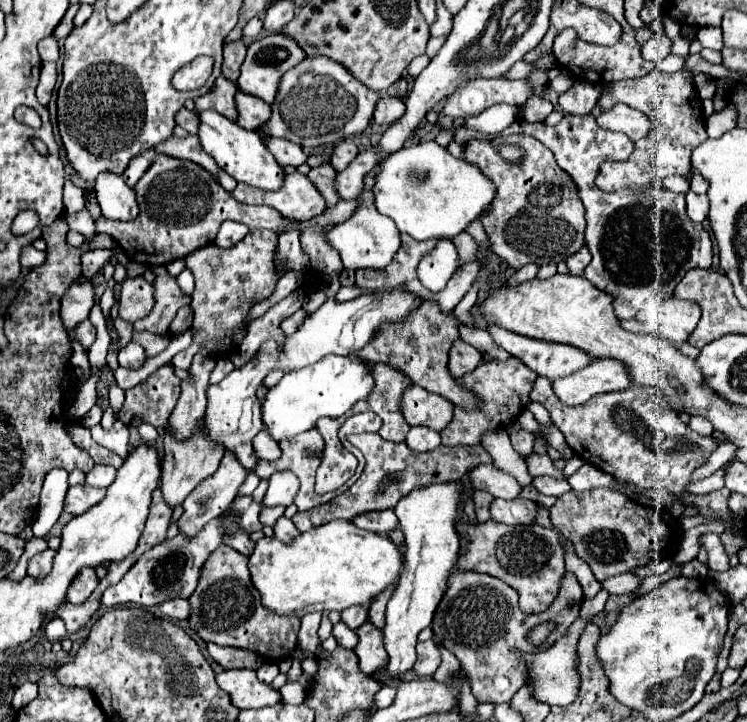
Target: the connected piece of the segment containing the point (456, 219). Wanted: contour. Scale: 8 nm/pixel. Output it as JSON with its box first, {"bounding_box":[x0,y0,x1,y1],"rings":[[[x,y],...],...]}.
{"bounding_box":[373,142,495,240],"rings":[[[421,142],[405,146],[403,150],[387,158],[383,170],[379,172],[373,194],[377,210],[389,216],[397,224],[399,232],[411,236],[413,240],[429,240],[429,238],[455,238],[459,232],[463,232],[483,212],[483,208],[491,204],[495,196],[495,186],[491,186],[491,182],[483,178],[479,168],[475,168],[465,160],[453,158],[447,152],[447,148],[441,148],[437,142]]]}

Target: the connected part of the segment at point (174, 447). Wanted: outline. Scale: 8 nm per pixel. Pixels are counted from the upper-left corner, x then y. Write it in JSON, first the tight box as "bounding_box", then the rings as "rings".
{"bounding_box":[161,434,223,508],"rings":[[[171,434],[165,436],[165,452],[163,452],[163,476],[161,476],[161,492],[163,492],[163,500],[169,508],[175,508],[177,504],[181,504],[199,482],[203,482],[205,478],[209,478],[217,468],[219,462],[223,458],[223,446],[213,444],[211,438],[199,434],[199,438],[189,438],[187,442],[175,442],[175,438],[171,438]]]}

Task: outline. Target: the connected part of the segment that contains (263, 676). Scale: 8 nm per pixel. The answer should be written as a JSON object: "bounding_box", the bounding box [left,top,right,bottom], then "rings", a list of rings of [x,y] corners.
{"bounding_box":[257,662,279,684],"rings":[[[265,662],[265,664],[257,670],[257,678],[259,678],[261,682],[265,682],[265,684],[271,684],[277,674],[279,674],[279,668],[277,668],[275,662]]]}

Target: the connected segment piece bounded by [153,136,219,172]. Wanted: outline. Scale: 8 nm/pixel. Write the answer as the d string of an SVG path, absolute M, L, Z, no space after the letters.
M187 136L187 138L167 138L163 140L159 146L153 148L155 154L167 154L173 158L181 158L181 160L191 160L199 166L203 166L207 172L211 170L219 170L219 166L215 166L215 160L209 158L207 154L203 154L203 150L199 150L199 140L195 136Z

